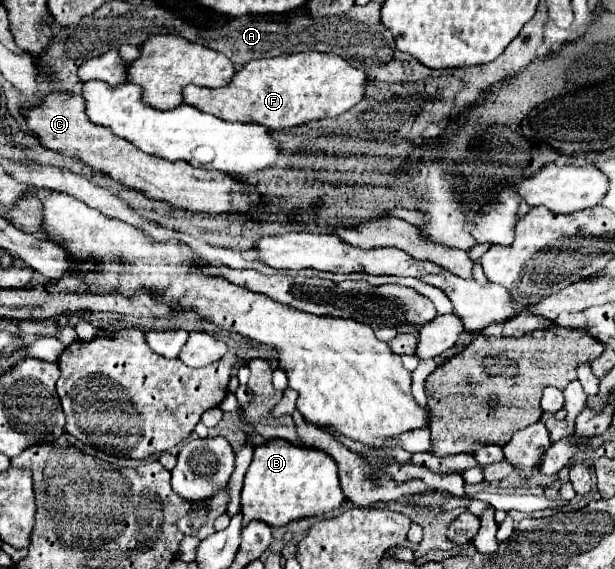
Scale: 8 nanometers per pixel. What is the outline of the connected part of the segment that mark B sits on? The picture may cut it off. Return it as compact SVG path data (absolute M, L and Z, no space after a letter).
M266 440L264 444L254 448L254 458L246 470L244 488L242 488L242 516L244 516L242 526L246 526L252 520L260 520L268 524L270 528L282 528L292 520L316 518L330 510L336 510L342 506L344 500L346 496L340 490L338 466L328 454L318 452L318 450L300 448L288 440Z

